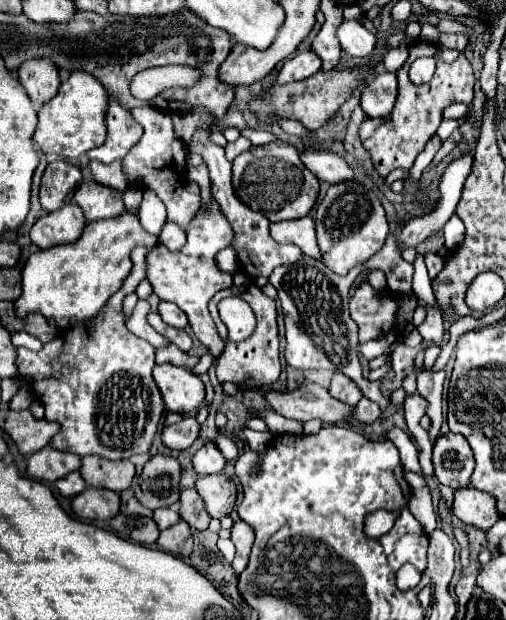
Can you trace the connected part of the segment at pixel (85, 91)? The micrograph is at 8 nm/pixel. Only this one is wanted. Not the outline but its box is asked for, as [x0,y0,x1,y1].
[34,71,108,159]

